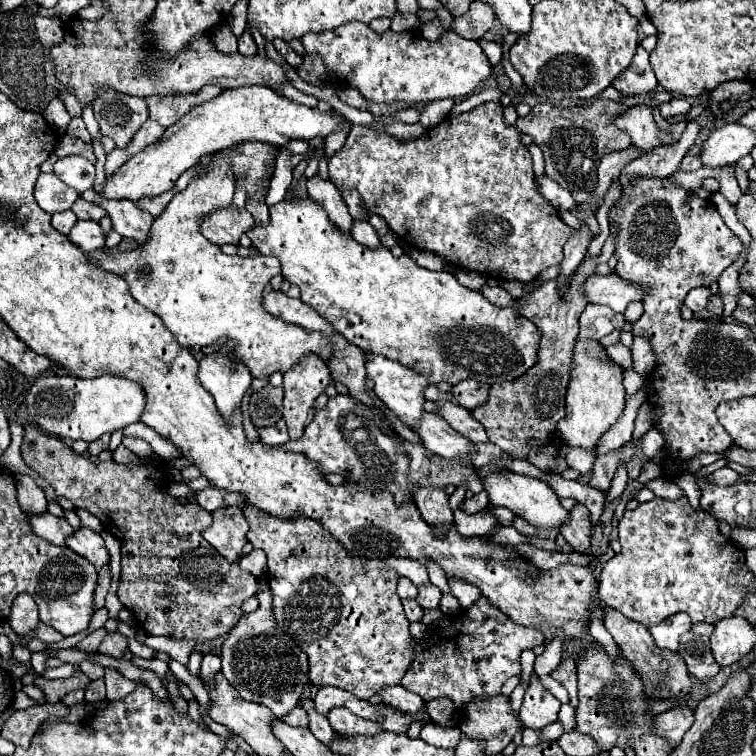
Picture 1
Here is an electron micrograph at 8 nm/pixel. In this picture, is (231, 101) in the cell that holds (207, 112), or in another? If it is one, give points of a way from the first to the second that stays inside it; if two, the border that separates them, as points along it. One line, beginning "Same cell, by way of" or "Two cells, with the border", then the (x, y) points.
Same cell, by way of (219, 108)

